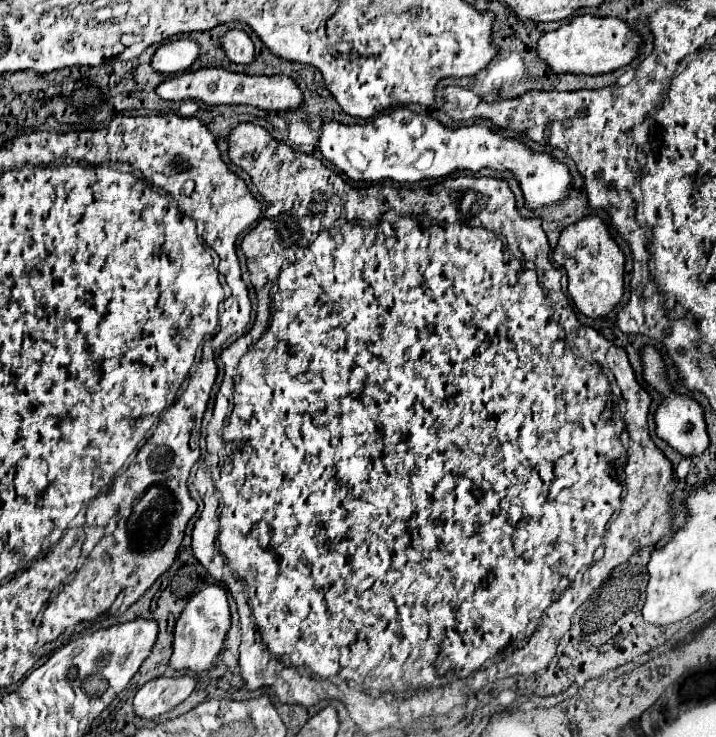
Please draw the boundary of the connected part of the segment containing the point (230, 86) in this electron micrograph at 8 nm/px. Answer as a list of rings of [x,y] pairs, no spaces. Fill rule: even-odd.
[[[207,67],[199,71],[173,75],[157,87],[157,93],[161,99],[167,99],[167,101],[197,99],[207,105],[251,105],[263,111],[297,111],[303,105],[303,93],[291,77],[285,77],[285,75],[251,77],[251,75],[231,73],[221,67]]]

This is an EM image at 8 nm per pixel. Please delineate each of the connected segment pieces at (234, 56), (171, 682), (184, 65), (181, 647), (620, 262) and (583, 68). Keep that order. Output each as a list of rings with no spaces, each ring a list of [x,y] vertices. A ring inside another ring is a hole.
[[[229,31],[223,35],[223,49],[225,55],[233,61],[233,63],[249,63],[253,61],[253,43],[251,39],[243,33],[243,31]]]
[[[193,675],[159,677],[145,683],[133,699],[135,715],[141,719],[157,719],[163,713],[169,713],[191,695],[195,683],[197,679]]]
[[[189,39],[167,41],[153,55],[151,67],[157,73],[171,75],[171,73],[187,71],[191,67],[191,63],[195,61],[195,57],[197,57],[197,43],[193,43]]]
[[[215,585],[205,587],[187,603],[181,617],[177,619],[175,635],[173,635],[173,655],[169,659],[169,665],[177,673],[191,671],[195,675],[201,675],[203,671],[209,671],[225,649],[229,629],[231,629],[231,615],[229,615],[229,603],[225,591]]]
[[[583,217],[575,225],[569,225],[553,249],[553,261],[567,271],[567,291],[583,315],[603,317],[621,301],[625,257],[599,217]]]
[[[581,15],[561,25],[559,29],[545,33],[537,41],[537,55],[543,59],[553,73],[585,73],[599,75],[615,71],[631,63],[639,49],[639,37],[621,19]]]

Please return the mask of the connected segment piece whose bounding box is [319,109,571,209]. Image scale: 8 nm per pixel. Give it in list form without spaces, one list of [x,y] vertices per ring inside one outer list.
[[[397,109],[379,115],[363,125],[325,123],[319,139],[319,151],[327,161],[341,169],[353,181],[421,181],[445,177],[455,171],[477,173],[483,167],[513,171],[525,195],[525,205],[535,209],[557,203],[567,197],[571,177],[567,165],[547,153],[531,153],[519,141],[511,141],[501,133],[493,133],[481,125],[447,129],[429,115],[417,115],[409,109]]]

